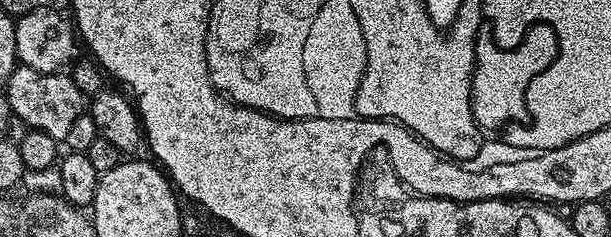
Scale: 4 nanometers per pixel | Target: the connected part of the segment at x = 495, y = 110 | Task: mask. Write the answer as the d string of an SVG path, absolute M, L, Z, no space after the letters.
M538 22L530 27L520 45L501 47L492 38L490 31L481 30L474 55L474 74L471 82L471 102L476 120L487 129L502 118L512 118L518 114L518 106L526 98L527 88L543 71L547 70L558 54L558 37L555 29L546 22Z

